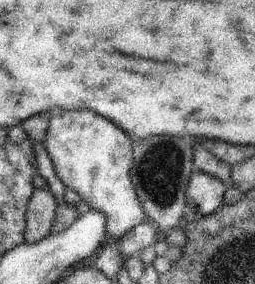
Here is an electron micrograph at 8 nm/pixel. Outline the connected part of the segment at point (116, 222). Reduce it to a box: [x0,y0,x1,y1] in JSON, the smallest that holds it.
[43,111,146,239]

